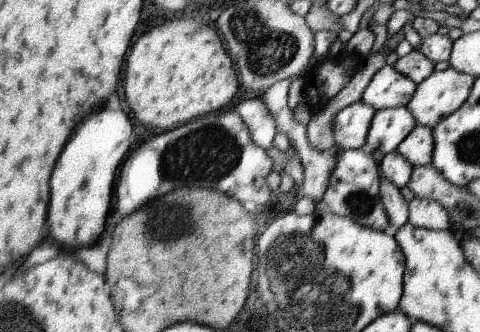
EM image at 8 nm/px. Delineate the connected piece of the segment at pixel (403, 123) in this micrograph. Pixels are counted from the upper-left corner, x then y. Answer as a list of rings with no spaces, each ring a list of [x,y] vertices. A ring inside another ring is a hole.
[[[407,107],[375,111],[371,121],[367,142],[363,150],[373,153],[375,150],[386,155],[397,151],[397,146],[415,128],[415,117]]]

